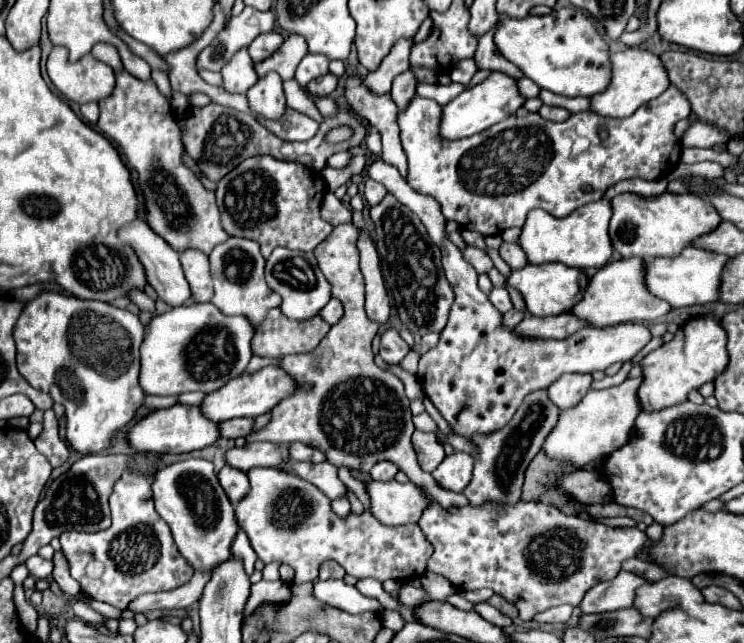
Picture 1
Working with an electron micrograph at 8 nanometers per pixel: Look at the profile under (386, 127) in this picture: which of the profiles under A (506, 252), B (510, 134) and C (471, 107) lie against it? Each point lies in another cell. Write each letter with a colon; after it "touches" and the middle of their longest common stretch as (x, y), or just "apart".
A: apart
B: touches (401, 145)
C: apart

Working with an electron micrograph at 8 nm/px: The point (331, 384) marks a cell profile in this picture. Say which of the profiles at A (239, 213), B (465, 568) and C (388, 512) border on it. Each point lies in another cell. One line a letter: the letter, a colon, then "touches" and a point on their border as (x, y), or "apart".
A: touches (323, 240)
B: touches (435, 499)
C: touches (415, 484)

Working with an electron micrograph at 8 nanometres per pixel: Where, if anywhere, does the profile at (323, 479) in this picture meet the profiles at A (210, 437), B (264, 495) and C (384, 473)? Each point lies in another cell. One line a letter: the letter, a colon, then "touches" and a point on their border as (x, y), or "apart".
A: apart
B: touches (312, 483)
C: apart

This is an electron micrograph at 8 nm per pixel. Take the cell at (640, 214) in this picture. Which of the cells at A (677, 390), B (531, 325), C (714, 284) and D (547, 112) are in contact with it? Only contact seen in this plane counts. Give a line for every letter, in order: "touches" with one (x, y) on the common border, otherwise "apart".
A: apart
B: apart
C: touches (669, 256)
D: apart

